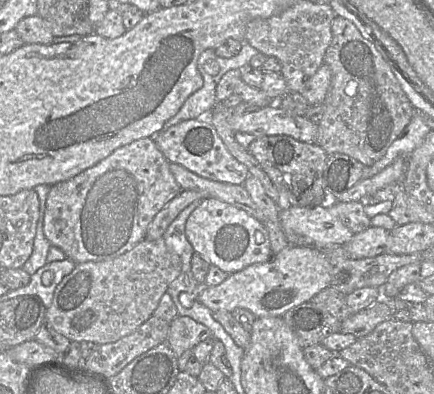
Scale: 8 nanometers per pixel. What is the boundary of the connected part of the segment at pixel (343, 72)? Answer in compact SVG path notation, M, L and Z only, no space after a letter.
M335 16L331 31L332 41L325 52L324 64L329 66L332 78L323 102L324 113L317 123L316 144L328 155L342 153L371 166L402 134L415 109L388 63L352 22Z

